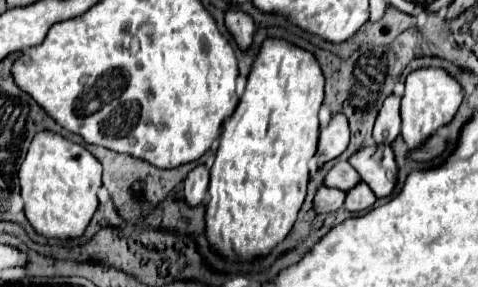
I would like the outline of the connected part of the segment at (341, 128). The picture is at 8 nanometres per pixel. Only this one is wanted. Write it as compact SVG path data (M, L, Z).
M337 114L331 118L327 128L319 136L319 148L317 148L319 166L327 164L329 160L335 160L341 152L345 152L347 144L349 144L347 118L343 118L343 114Z

